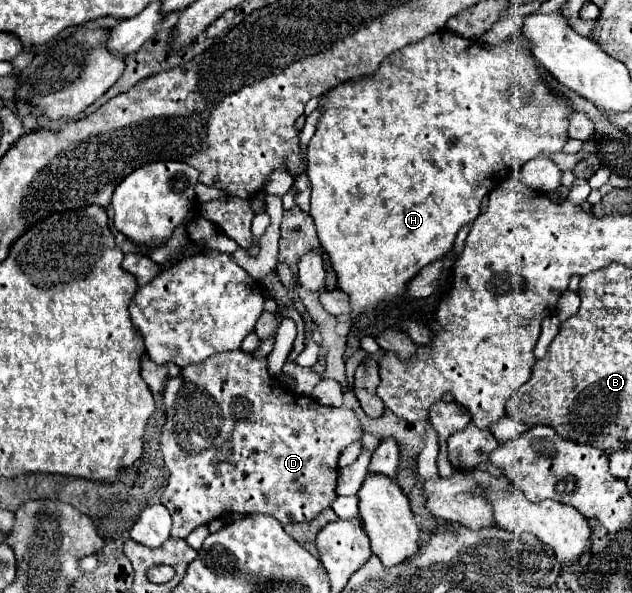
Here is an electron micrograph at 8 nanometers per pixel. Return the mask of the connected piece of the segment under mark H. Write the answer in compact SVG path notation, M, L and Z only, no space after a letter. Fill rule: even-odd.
M440 30L436 34L430 34L428 38L408 44L402 50L390 54L384 58L380 64L378 72L374 78L364 80L364 82L354 82L354 84L340 84L332 88L324 96L324 112L320 116L320 122L316 126L316 132L312 140L308 142L308 180L312 186L312 196L310 196L310 216L314 218L318 240L324 248L324 252L330 256L332 268L336 272L338 280L338 290L350 296L352 310L372 310L378 304L392 302L400 296L406 296L408 282L428 264L438 258L442 258L454 244L454 238L458 230L466 224L472 222L480 214L480 200L498 186L500 180L508 178L508 172L514 172L516 168L520 170L528 160L536 158L538 154L550 156L562 150L562 146L568 142L566 126L568 126L568 100L562 96L554 96L552 90L544 84L540 70L536 68L536 60L530 54L530 44L526 38L518 36L518 46L512 42L504 42L502 46L496 46L492 50L486 50L478 40L466 40L458 34L452 34L448 30ZM516 82L524 92L530 94L530 100L524 108L514 108L508 102L508 88L510 84Z

